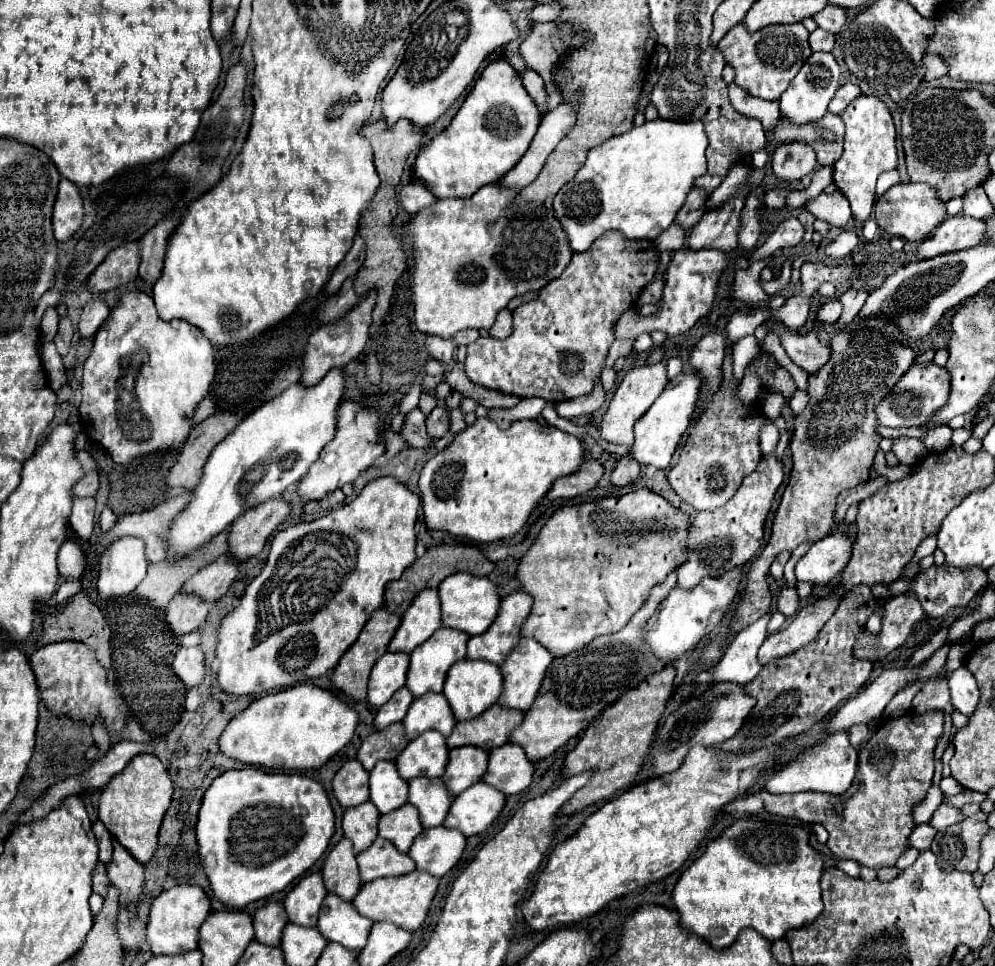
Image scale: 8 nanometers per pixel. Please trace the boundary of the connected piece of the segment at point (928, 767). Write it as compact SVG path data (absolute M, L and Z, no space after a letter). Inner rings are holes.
M909 711L899 719L881 719L881 725L877 727L875 737L865 745L859 757L859 789L853 797L845 801L845 807L841 813L833 809L833 805L839 801L839 797L825 797L825 793L793 793L773 794L769 791L761 791L759 797L765 803L765 809L779 817L795 817L803 823L821 823L829 831L827 847L833 851L837 859L853 859L859 865L865 865L869 869L879 867L893 867L897 859L911 849L909 835L915 827L913 821L913 807L925 799L927 789L931 787L933 779L933 753L937 739L943 735L943 723L945 715L941 711L927 711L923 715Z

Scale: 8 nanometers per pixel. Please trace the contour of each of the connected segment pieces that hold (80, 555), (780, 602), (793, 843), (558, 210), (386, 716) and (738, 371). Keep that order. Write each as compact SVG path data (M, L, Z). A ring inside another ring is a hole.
M69 539L59 549L57 565L59 565L59 573L63 577L79 579L85 571L85 551L81 549L81 545L77 541Z
M783 583L781 593L779 593L779 599L777 599L777 609L785 617L793 617L797 613L797 607L799 607L799 597L797 597L795 587L791 583Z
M735 821L723 831L709 847L697 857L681 875L673 891L675 909L681 915L681 927L701 935L715 949L729 947L741 929L753 927L763 937L777 941L791 929L799 929L805 923L815 921L823 911L821 881L823 859L809 843L809 831L799 825L787 825L783 821Z
M667 119L645 121L641 127L633 127L631 131L605 141L605 145L591 149L585 165L577 171L573 181L563 185L553 203L555 215L561 221L571 247L575 251L587 251L593 241L609 229L619 229L629 239L657 239L675 221L695 179L707 173L705 149L707 137L701 121L679 123Z
M401 687L383 707L379 707L379 711L375 715L375 729L381 731L391 723L403 721L411 701L413 701L413 693L407 687Z
M754 335L740 339L732 346L733 376L738 381L744 376L745 367L759 353L758 341Z

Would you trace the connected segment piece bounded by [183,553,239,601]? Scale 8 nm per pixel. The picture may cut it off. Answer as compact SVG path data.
M223 553L213 563L197 571L185 585L183 591L197 593L199 597L205 597L205 601L217 601L227 593L231 587L235 575L239 571L239 561Z

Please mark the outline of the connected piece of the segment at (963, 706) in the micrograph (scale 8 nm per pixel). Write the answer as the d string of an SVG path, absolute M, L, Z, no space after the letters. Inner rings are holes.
M965 667L949 673L947 677L949 677L949 689L951 689L951 699L955 709L959 709L965 715L973 715L979 703L977 681L971 677L971 673Z

